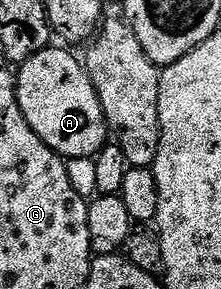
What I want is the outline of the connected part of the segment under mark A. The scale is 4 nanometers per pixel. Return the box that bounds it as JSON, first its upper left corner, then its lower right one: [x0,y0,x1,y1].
[16,49,108,160]

